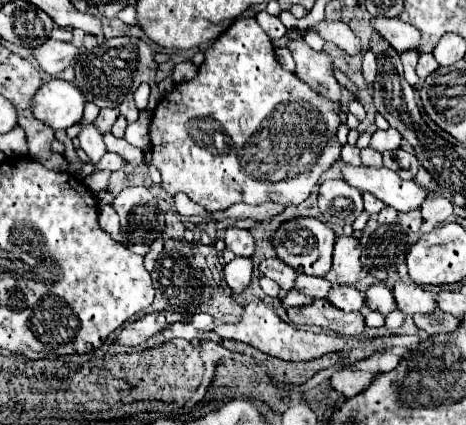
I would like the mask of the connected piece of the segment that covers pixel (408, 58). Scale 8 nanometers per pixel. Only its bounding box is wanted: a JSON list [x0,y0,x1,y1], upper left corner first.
[400,49,418,85]

